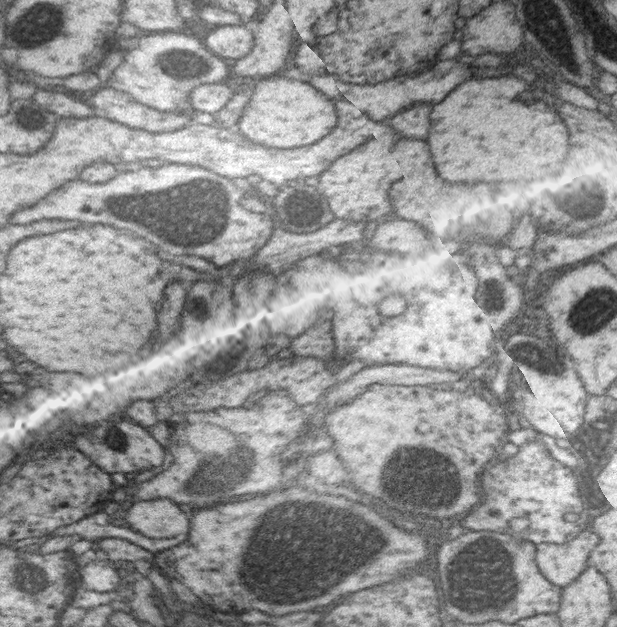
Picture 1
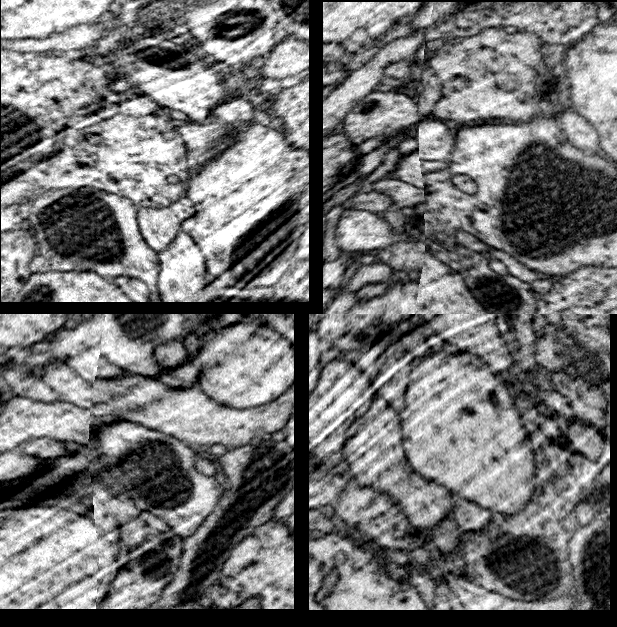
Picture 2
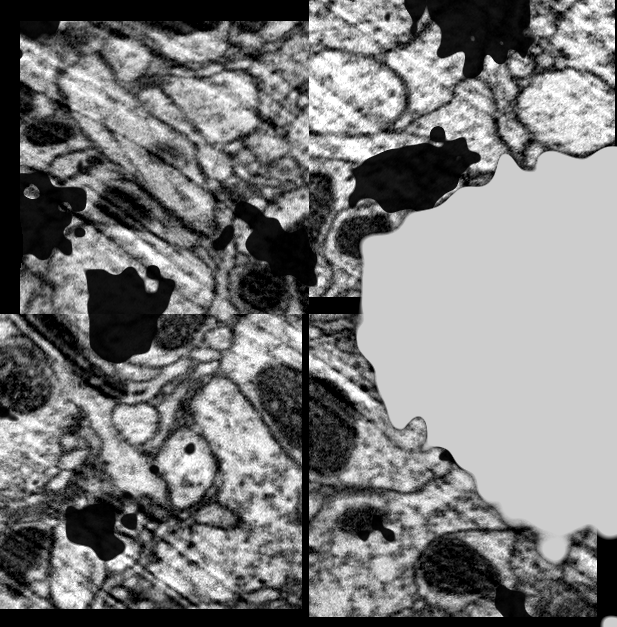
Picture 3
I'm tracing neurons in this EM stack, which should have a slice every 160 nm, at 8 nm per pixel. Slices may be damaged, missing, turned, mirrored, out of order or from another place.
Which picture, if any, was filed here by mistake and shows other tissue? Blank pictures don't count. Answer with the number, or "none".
none

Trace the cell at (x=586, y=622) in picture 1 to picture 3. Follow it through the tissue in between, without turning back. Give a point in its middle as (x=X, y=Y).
(x=585, y=568)

